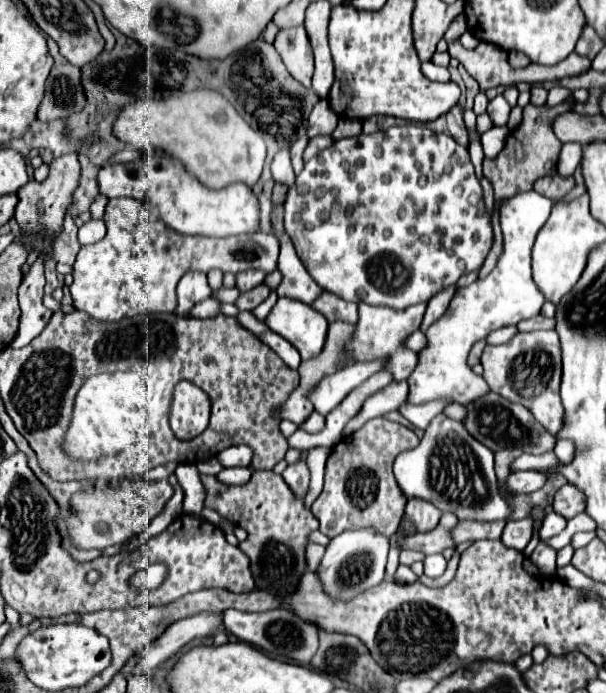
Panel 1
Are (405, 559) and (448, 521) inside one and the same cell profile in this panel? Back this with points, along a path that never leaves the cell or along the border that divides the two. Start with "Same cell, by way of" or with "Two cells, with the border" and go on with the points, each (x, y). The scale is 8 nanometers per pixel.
Two cells, with the border (402, 549), (412, 549), (415, 551), (420, 551), (421, 553), (424, 553), (426, 556)

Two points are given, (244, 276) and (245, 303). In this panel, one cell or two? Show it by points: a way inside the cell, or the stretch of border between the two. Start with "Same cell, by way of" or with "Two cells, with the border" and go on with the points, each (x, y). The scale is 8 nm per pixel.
Two cells, with the border (242, 292), (250, 291), (251, 289), (254, 289), (255, 287), (258, 287), (259, 285), (262, 285), (265, 282)

